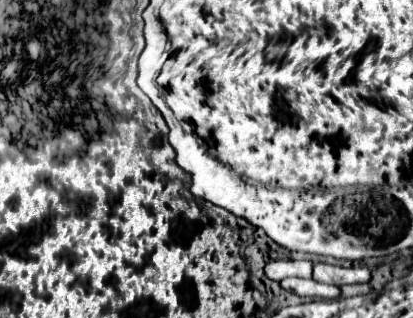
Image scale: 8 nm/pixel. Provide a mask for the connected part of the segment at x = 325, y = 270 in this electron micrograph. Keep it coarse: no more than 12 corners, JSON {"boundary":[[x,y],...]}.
{"boundary":[[314,263],[312,279],[340,287],[368,283],[368,267]]}

